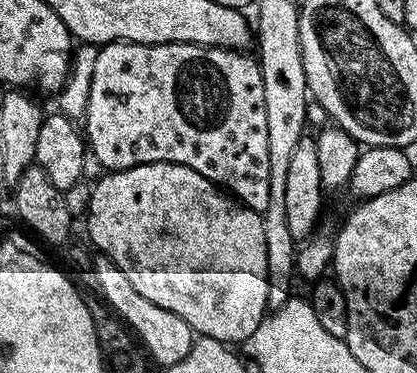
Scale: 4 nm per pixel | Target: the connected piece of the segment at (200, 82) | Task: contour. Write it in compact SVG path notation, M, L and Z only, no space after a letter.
M110 42L97 52L83 133L92 157L97 158L106 171L126 170L148 162L179 164L199 172L199 176L211 180L242 206L264 212L271 196L266 105L261 63L252 53L182 42L158 46Z

